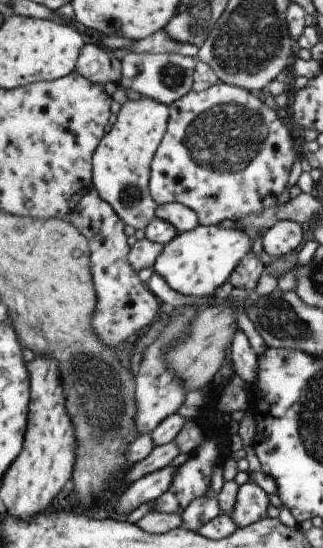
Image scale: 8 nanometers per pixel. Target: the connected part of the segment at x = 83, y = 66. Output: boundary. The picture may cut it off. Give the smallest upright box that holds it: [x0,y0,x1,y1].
[74,44,113,84]

